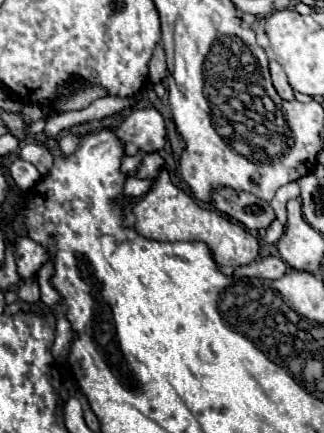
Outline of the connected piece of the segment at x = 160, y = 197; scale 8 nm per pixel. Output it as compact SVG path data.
M163 170L155 178L153 188L133 204L133 212L137 216L135 230L141 236L157 240L157 242L201 240L211 248L213 258L219 266L245 266L245 264L257 260L257 256L259 256L261 246L255 236L251 236L241 224L237 224L225 216L219 216L217 212L199 208L191 196L187 196L181 188L171 184L169 174L165 174Z

